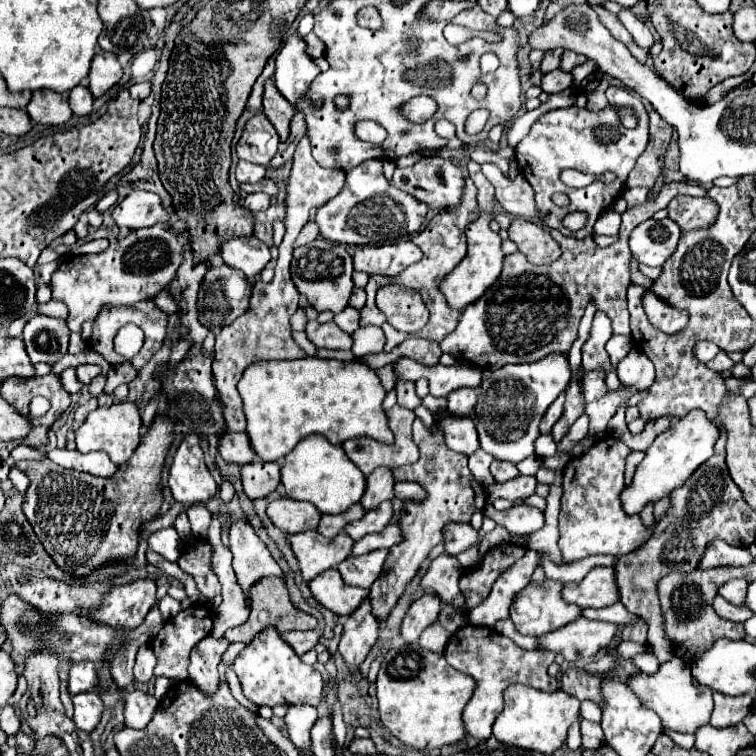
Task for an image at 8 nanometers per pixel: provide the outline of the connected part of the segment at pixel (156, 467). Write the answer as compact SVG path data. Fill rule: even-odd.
M158 414L148 426L136 454L112 478L66 470L50 458L16 462L30 478L24 514L60 570L72 578L84 578L110 562L126 562L136 556L142 524L154 520L162 506L162 468L172 442L174 420Z

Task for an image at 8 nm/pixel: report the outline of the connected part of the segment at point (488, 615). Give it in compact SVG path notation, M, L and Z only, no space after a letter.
M528 550L520 562L510 566L494 582L492 592L476 608L470 610L470 622L476 626L494 628L496 622L510 618L510 606L518 592L530 584L530 576L538 564L538 552Z

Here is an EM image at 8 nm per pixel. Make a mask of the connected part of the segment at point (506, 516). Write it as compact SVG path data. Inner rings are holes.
M518 504L518 506L512 506L508 510L494 510L492 506L486 506L484 508L484 514L494 518L498 526L504 526L510 534L532 534L534 530L542 528L544 524L544 514L534 508L534 506L528 506L528 504Z

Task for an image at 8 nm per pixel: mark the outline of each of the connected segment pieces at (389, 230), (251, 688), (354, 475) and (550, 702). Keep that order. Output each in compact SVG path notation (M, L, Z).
M366 160L354 170L346 172L344 190L328 200L316 212L316 224L320 226L320 236L330 242L358 244L358 246L380 246L410 234L416 234L426 218L428 208L424 202L396 190L382 174L382 160Z
M278 628L260 630L254 640L236 656L232 670L240 678L244 696L256 706L278 706L292 704L312 704L318 706L322 702L324 680L318 670L304 664L300 656L296 656L294 648L282 640Z
M312 434L284 458L282 486L292 500L312 502L322 514L342 514L352 504L358 504L366 492L366 476L348 460L340 446L332 446L320 434Z
M508 686L504 690L504 710L492 726L492 734L508 744L524 750L534 750L542 754L554 754L566 744L568 728L580 720L580 700L572 694L556 690L552 694L542 690L532 690L528 686Z

